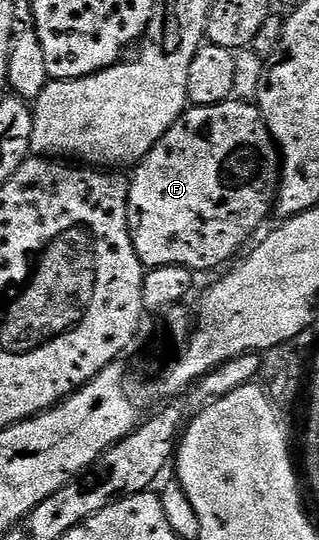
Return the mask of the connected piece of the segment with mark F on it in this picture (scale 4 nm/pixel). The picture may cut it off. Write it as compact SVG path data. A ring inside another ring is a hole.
M232 97L225 103L209 105L208 107L192 106L184 110L179 120L157 141L145 158L134 168L135 176L130 176L127 189L127 220L129 221L129 233L133 241L133 249L137 257L142 261L144 268L164 267L165 265L181 265L188 267L190 271L202 273L219 267L222 263L230 264L236 258L235 254L243 247L243 242L262 225L267 219L267 214L272 214L273 200L277 194L277 184L281 178L281 160L279 149L275 145L275 138L267 128L267 122L259 112L254 102L240 102Z

